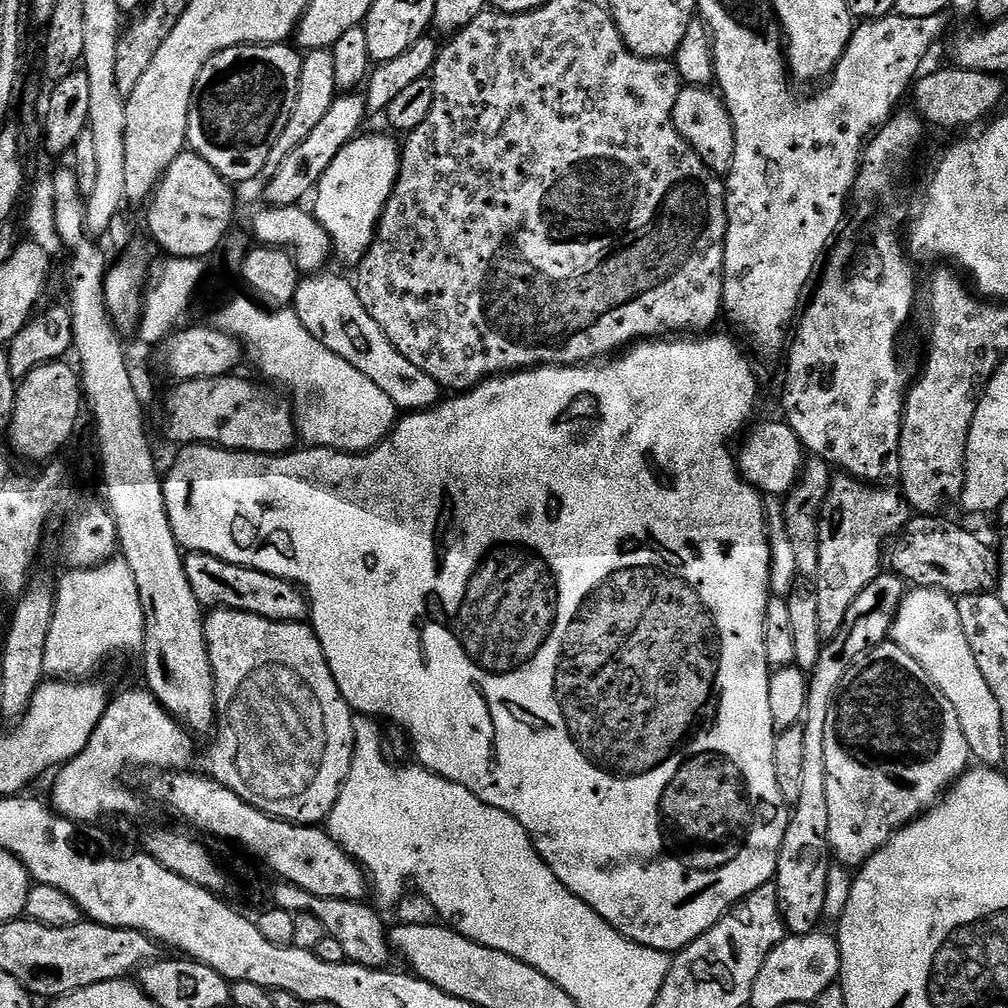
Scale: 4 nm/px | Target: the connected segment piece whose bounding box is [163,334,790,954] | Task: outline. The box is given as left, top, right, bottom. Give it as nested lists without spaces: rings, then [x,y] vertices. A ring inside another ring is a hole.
[[[708,334],[708,335],[705,335],[705,336],[704,336],[704,337],[703,337],[703,338],[656,338],[656,339],[653,339],[653,340],[652,340],[652,341],[651,341],[651,342],[640,342],[640,343],[637,343],[637,344],[636,344],[636,345],[635,345],[635,346],[632,346],[632,347],[629,347],[629,348],[628,348],[628,349],[627,349],[627,351],[625,351],[625,352],[624,352],[624,353],[623,353],[623,354],[620,354],[620,355],[624,355],[624,354],[625,354],[625,356],[620,356],[620,355],[617,355],[617,356],[616,356],[616,357],[615,357],[615,358],[612,358],[612,359],[616,359],[616,358],[617,358],[617,360],[612,360],[612,359],[609,359],[609,360],[608,360],[608,361],[607,361],[607,362],[604,362],[604,363],[608,363],[608,362],[609,362],[609,364],[604,364],[604,365],[602,365],[602,366],[601,366],[601,368],[592,368],[592,367],[596,367],[596,366],[541,366],[541,367],[539,367],[539,368],[530,368],[530,369],[527,369],[527,370],[517,370],[517,371],[514,371],[514,372],[510,372],[510,373],[507,373],[507,374],[501,374],[501,375],[498,375],[498,376],[490,376],[490,377],[488,377],[488,379],[487,379],[487,380],[484,380],[484,381],[482,381],[482,383],[481,383],[481,384],[478,384],[478,385],[476,385],[476,387],[474,387],[474,388],[469,388],[469,389],[468,389],[468,391],[467,391],[467,392],[465,392],[465,393],[463,393],[463,394],[460,394],[460,395],[457,395],[457,396],[456,396],[456,397],[455,397],[455,398],[452,398],[452,399],[456,399],[456,400],[452,400],[452,401],[450,401],[450,402],[449,402],[449,404],[444,404],[444,403],[441,403],[441,404],[440,404],[440,405],[439,405],[439,407],[435,407],[435,408],[430,408],[430,409],[427,409],[427,410],[425,410],[425,411],[423,411],[423,412],[414,412],[414,413],[411,413],[411,414],[408,414],[408,415],[405,415],[405,416],[404,416],[404,417],[403,417],[403,419],[401,419],[401,420],[400,420],[400,421],[399,421],[399,423],[397,423],[397,425],[396,425],[396,427],[395,427],[395,428],[393,428],[393,429],[392,429],[392,431],[391,431],[391,432],[389,432],[389,434],[388,434],[388,437],[386,437],[386,438],[385,438],[385,440],[384,440],[384,441],[382,441],[382,443],[380,443],[380,444],[378,444],[378,445],[376,445],[376,447],[375,447],[375,448],[373,448],[373,449],[371,449],[371,450],[369,450],[369,451],[367,451],[367,452],[362,452],[362,453],[359,453],[359,454],[353,454],[353,453],[351,453],[351,452],[346,452],[346,451],[343,451],[343,450],[333,450],[333,449],[330,449],[330,448],[313,448],[313,447],[311,447],[311,446],[308,446],[308,447],[305,447],[305,448],[304,448],[304,449],[303,449],[303,450],[304,450],[304,451],[305,451],[305,452],[300,452],[300,451],[301,451],[301,450],[292,450],[292,451],[289,451],[289,452],[288,452],[288,453],[287,453],[287,454],[261,454],[261,453],[259,453],[259,452],[233,452],[233,451],[231,451],[231,450],[229,450],[229,449],[226,449],[226,448],[217,448],[217,447],[215,447],[215,446],[213,446],[213,445],[211,445],[211,444],[193,444],[193,445],[191,445],[191,446],[188,446],[188,447],[185,447],[185,448],[184,448],[184,449],[183,449],[183,451],[181,451],[181,452],[184,452],[184,453],[182,453],[182,454],[181,454],[181,456],[180,456],[180,457],[178,457],[178,458],[177,458],[177,460],[176,460],[176,465],[174,465],[174,466],[173,466],[173,468],[172,468],[172,469],[170,469],[170,470],[169,470],[169,472],[166,472],[166,475],[165,475],[165,476],[164,476],[164,477],[163,477],[163,482],[164,482],[164,497],[165,497],[165,498],[166,498],[166,510],[167,510],[167,511],[168,511],[168,517],[169,517],[169,518],[170,518],[170,526],[171,526],[171,527],[172,527],[172,529],[173,529],[173,530],[174,530],[174,538],[175,538],[175,539],[176,539],[176,540],[177,540],[177,542],[179,542],[179,544],[180,544],[180,546],[181,546],[181,549],[184,549],[184,550],[187,550],[187,551],[188,551],[188,552],[189,552],[189,553],[193,553],[193,552],[205,552],[205,554],[207,554],[207,555],[208,555],[208,556],[213,556],[213,557],[214,557],[214,558],[222,558],[222,559],[223,559],[223,560],[225,560],[225,561],[226,561],[226,562],[230,562],[230,563],[231,563],[231,564],[237,564],[237,565],[238,565],[238,566],[242,566],[242,567],[243,567],[243,568],[253,568],[253,569],[254,569],[254,570],[258,570],[258,571],[259,571],[259,572],[265,572],[265,573],[266,573],[266,574],[270,574],[270,575],[271,575],[271,576],[277,576],[277,577],[278,577],[278,578],[282,578],[282,579],[283,579],[283,580],[290,580],[290,581],[292,581],[292,583],[293,583],[293,584],[295,584],[295,585],[297,585],[297,586],[299,586],[299,587],[301,587],[301,588],[303,588],[303,589],[304,589],[304,591],[305,591],[305,593],[306,593],[306,595],[307,595],[307,597],[308,597],[308,599],[309,599],[309,601],[310,601],[310,627],[311,627],[311,629],[312,629],[312,631],[313,631],[313,632],[315,632],[315,634],[316,634],[316,637],[317,637],[317,638],[318,638],[318,642],[319,642],[319,643],[320,643],[320,645],[321,645],[321,646],[322,646],[322,650],[323,650],[323,651],[324,651],[324,653],[325,653],[325,654],[326,654],[326,662],[327,662],[327,663],[328,663],[328,665],[329,665],[329,666],[330,666],[330,670],[331,670],[331,671],[332,671],[332,673],[333,673],[333,674],[334,674],[334,678],[335,678],[335,679],[336,679],[336,681],[337,681],[337,682],[338,682],[338,690],[339,690],[339,691],[340,691],[340,693],[341,693],[341,694],[342,694],[342,698],[346,698],[346,702],[347,702],[347,703],[348,703],[348,704],[349,704],[349,706],[351,706],[351,708],[352,708],[352,711],[353,711],[353,713],[356,713],[356,714],[359,714],[359,715],[361,715],[361,716],[370,716],[370,717],[373,717],[373,718],[380,718],[380,717],[379,717],[379,716],[385,716],[385,718],[386,718],[386,719],[388,719],[388,720],[393,720],[393,722],[394,722],[394,723],[396,723],[396,724],[398,724],[398,725],[399,725],[399,726],[400,726],[400,727],[402,727],[402,728],[405,728],[405,730],[406,730],[406,731],[408,731],[408,736],[409,736],[409,738],[410,738],[410,739],[412,739],[412,744],[413,744],[413,746],[414,746],[414,747],[416,747],[416,756],[417,756],[417,758],[418,758],[418,759],[420,759],[420,760],[417,760],[417,761],[419,761],[419,763],[420,763],[420,764],[421,764],[421,765],[423,765],[423,767],[425,767],[425,768],[428,768],[428,769],[429,769],[429,770],[430,770],[430,771],[432,771],[432,772],[433,772],[433,773],[434,773],[434,774],[438,774],[438,775],[439,775],[439,776],[442,776],[442,777],[444,777],[444,778],[446,778],[446,779],[447,779],[447,780],[453,780],[453,781],[454,781],[454,782],[458,782],[458,783],[459,783],[459,784],[461,784],[461,785],[462,785],[462,786],[466,786],[466,787],[467,787],[467,788],[468,788],[468,789],[469,789],[469,790],[470,790],[470,791],[472,791],[472,792],[473,792],[473,793],[474,793],[474,794],[475,794],[475,795],[476,795],[476,796],[477,796],[477,797],[478,797],[478,799],[479,799],[479,800],[481,800],[481,801],[482,801],[482,802],[486,802],[486,803],[487,803],[487,804],[489,804],[489,805],[490,805],[490,806],[494,806],[494,807],[495,807],[495,808],[497,808],[497,809],[498,809],[498,810],[502,810],[502,811],[503,811],[503,812],[505,812],[505,813],[506,813],[506,814],[510,814],[510,815],[511,815],[511,816],[512,816],[512,817],[514,817],[514,818],[515,818],[515,820],[517,820],[517,821],[518,821],[518,823],[519,823],[519,824],[521,824],[521,825],[522,825],[522,826],[523,826],[523,828],[525,828],[525,829],[526,829],[526,830],[527,830],[527,831],[528,831],[528,836],[529,836],[529,837],[530,837],[530,838],[531,838],[531,839],[532,839],[532,847],[533,847],[533,848],[535,848],[535,849],[536,849],[536,853],[538,853],[538,855],[539,855],[539,856],[541,856],[541,857],[542,857],[542,859],[543,859],[543,860],[544,860],[544,861],[546,861],[546,862],[547,862],[547,864],[548,864],[548,865],[549,865],[549,866],[550,866],[550,870],[554,870],[554,874],[555,874],[555,875],[556,875],[556,877],[557,877],[557,878],[558,878],[558,882],[562,882],[562,886],[566,886],[566,887],[567,887],[567,888],[568,888],[568,889],[570,889],[570,890],[571,890],[571,892],[572,892],[572,893],[573,893],[573,894],[575,894],[575,896],[577,896],[577,897],[578,897],[578,898],[582,898],[582,902],[586,902],[586,903],[587,903],[587,904],[589,904],[589,906],[591,906],[591,907],[592,907],[592,908],[593,908],[593,909],[594,909],[594,911],[596,911],[596,913],[597,913],[597,914],[599,914],[599,915],[600,915],[600,916],[601,916],[601,917],[602,917],[602,918],[603,918],[603,919],[604,919],[604,920],[605,920],[605,921],[606,921],[606,922],[610,922],[610,926],[614,926],[614,927],[615,927],[615,928],[616,928],[616,929],[617,929],[617,930],[619,930],[619,932],[620,932],[620,933],[622,933],[622,934],[623,934],[623,935],[624,935],[624,937],[625,937],[625,938],[627,938],[627,939],[628,939],[628,940],[632,940],[632,941],[634,941],[634,943],[636,943],[636,944],[641,944],[641,945],[642,945],[642,946],[646,946],[646,947],[647,947],[647,948],[653,948],[653,949],[654,949],[654,950],[658,950],[658,951],[659,951],[659,952],[667,952],[667,953],[669,953],[669,954],[675,954],[675,953],[677,953],[677,952],[679,952],[679,951],[680,951],[680,949],[681,949],[681,948],[685,948],[685,947],[686,947],[686,946],[687,946],[687,944],[689,944],[689,943],[690,943],[690,942],[694,942],[694,941],[695,941],[695,940],[697,940],[697,939],[698,939],[698,937],[700,937],[700,936],[701,936],[701,935],[702,935],[702,934],[706,934],[706,930],[710,930],[710,929],[711,929],[711,928],[712,928],[712,927],[713,927],[713,926],[715,926],[715,925],[716,925],[716,924],[717,924],[717,922],[718,922],[718,921],[719,921],[719,920],[720,920],[720,919],[722,919],[722,917],[724,917],[724,915],[725,915],[725,914],[727,914],[727,913],[728,913],[728,909],[730,909],[730,908],[733,908],[733,907],[734,907],[734,906],[735,906],[735,904],[737,904],[737,903],[738,903],[738,901],[740,901],[740,900],[744,900],[744,899],[745,899],[745,898],[747,898],[747,896],[748,896],[748,895],[749,895],[749,894],[751,894],[751,892],[753,892],[753,891],[754,891],[754,890],[758,890],[758,886],[762,886],[762,885],[763,885],[763,884],[766,884],[766,883],[769,883],[769,881],[771,881],[771,880],[772,880],[772,879],[773,879],[773,877],[775,877],[775,875],[776,875],[776,867],[777,867],[777,866],[778,866],[778,858],[779,858],[779,857],[780,857],[780,847],[781,847],[781,846],[782,846],[782,838],[783,838],[783,837],[784,837],[784,835],[785,835],[785,834],[786,834],[786,826],[787,826],[787,825],[788,825],[788,818],[789,818],[789,815],[790,815],[790,805],[789,805],[789,803],[788,803],[788,801],[787,801],[787,800],[784,800],[784,799],[783,799],[783,798],[782,798],[782,790],[780,790],[780,789],[779,789],[779,788],[778,788],[778,777],[777,777],[777,775],[775,775],[775,774],[774,774],[774,742],[775,742],[775,741],[776,741],[776,734],[777,734],[777,731],[776,731],[776,727],[775,727],[775,726],[774,726],[774,718],[770,718],[770,682],[769,682],[769,681],[768,681],[768,677],[769,677],[769,675],[770,675],[770,665],[769,665],[769,663],[768,663],[768,659],[767,659],[767,658],[766,658],[766,638],[765,638],[765,637],[764,637],[764,627],[765,627],[765,626],[766,626],[766,610],[767,610],[767,609],[768,609],[768,602],[769,602],[769,599],[770,599],[770,585],[771,585],[771,583],[772,583],[772,546],[771,546],[771,543],[770,543],[770,533],[769,533],[769,530],[768,530],[768,518],[767,518],[767,515],[766,515],[766,500],[765,500],[765,497],[764,497],[764,496],[763,496],[763,495],[761,495],[761,493],[760,493],[760,492],[759,492],[759,491],[757,491],[757,489],[755,489],[755,488],[753,488],[753,487],[752,487],[752,485],[751,485],[751,484],[749,484],[749,483],[748,483],[748,481],[747,481],[747,480],[745,480],[745,479],[743,479],[743,478],[742,478],[742,473],[741,473],[741,471],[740,471],[740,469],[739,469],[739,467],[738,467],[738,460],[737,460],[737,457],[736,457],[736,456],[735,456],[735,455],[734,455],[734,452],[731,452],[731,450],[730,450],[730,449],[728,449],[728,439],[730,439],[730,438],[731,438],[731,436],[732,436],[732,435],[734,435],[734,434],[735,434],[735,432],[736,432],[736,431],[738,431],[738,430],[739,430],[739,428],[740,428],[740,427],[742,427],[742,426],[743,426],[743,424],[744,424],[744,423],[746,423],[746,422],[747,422],[747,420],[748,420],[748,419],[750,419],[750,418],[751,418],[751,416],[752,416],[752,411],[754,411],[754,410],[755,410],[755,408],[756,408],[756,376],[755,376],[755,374],[754,374],[754,373],[752,373],[752,364],[751,364],[751,362],[750,362],[750,361],[748,361],[748,360],[747,360],[747,358],[746,358],[746,357],[744,357],[744,352],[743,352],[743,350],[742,350],[742,349],[740,349],[740,348],[739,348],[739,346],[738,346],[738,345],[736,345],[736,344],[735,344],[735,342],[734,342],[734,341],[732,341],[732,340],[731,340],[731,338],[730,338],[730,337],[728,337],[728,336],[712,336],[712,335],[716,335],[716,334]]]

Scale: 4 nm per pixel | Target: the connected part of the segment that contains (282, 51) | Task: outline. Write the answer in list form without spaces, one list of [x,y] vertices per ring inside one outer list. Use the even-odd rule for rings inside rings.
[[[287,43],[241,44],[239,48],[227,48],[214,54],[214,58],[210,58],[204,67],[203,80],[188,115],[187,147],[206,158],[206,162],[218,170],[220,177],[233,185],[239,186],[247,180],[256,180],[263,174],[280,131],[289,127],[292,111],[298,102],[302,56],[295,47],[288,47]]]

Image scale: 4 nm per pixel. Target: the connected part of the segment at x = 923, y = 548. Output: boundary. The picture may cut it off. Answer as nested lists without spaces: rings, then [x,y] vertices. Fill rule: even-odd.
[[[916,514],[909,519],[908,527],[899,537],[900,545],[891,549],[891,571],[899,574],[909,585],[921,588],[937,588],[947,592],[953,598],[982,594],[983,592],[995,593],[996,583],[1000,581],[1000,558],[995,547],[983,544],[972,532],[967,532],[960,524],[952,520],[939,520],[936,514]]]

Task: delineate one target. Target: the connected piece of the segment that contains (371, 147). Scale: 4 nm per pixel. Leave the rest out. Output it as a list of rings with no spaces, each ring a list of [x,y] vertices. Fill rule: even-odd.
[[[361,134],[344,147],[334,162],[330,162],[330,170],[322,174],[320,184],[316,187],[316,221],[332,240],[335,255],[344,256],[345,262],[352,266],[359,265],[364,253],[376,239],[380,215],[384,213],[384,207],[400,177],[401,155],[401,145],[395,144],[390,137]]]

